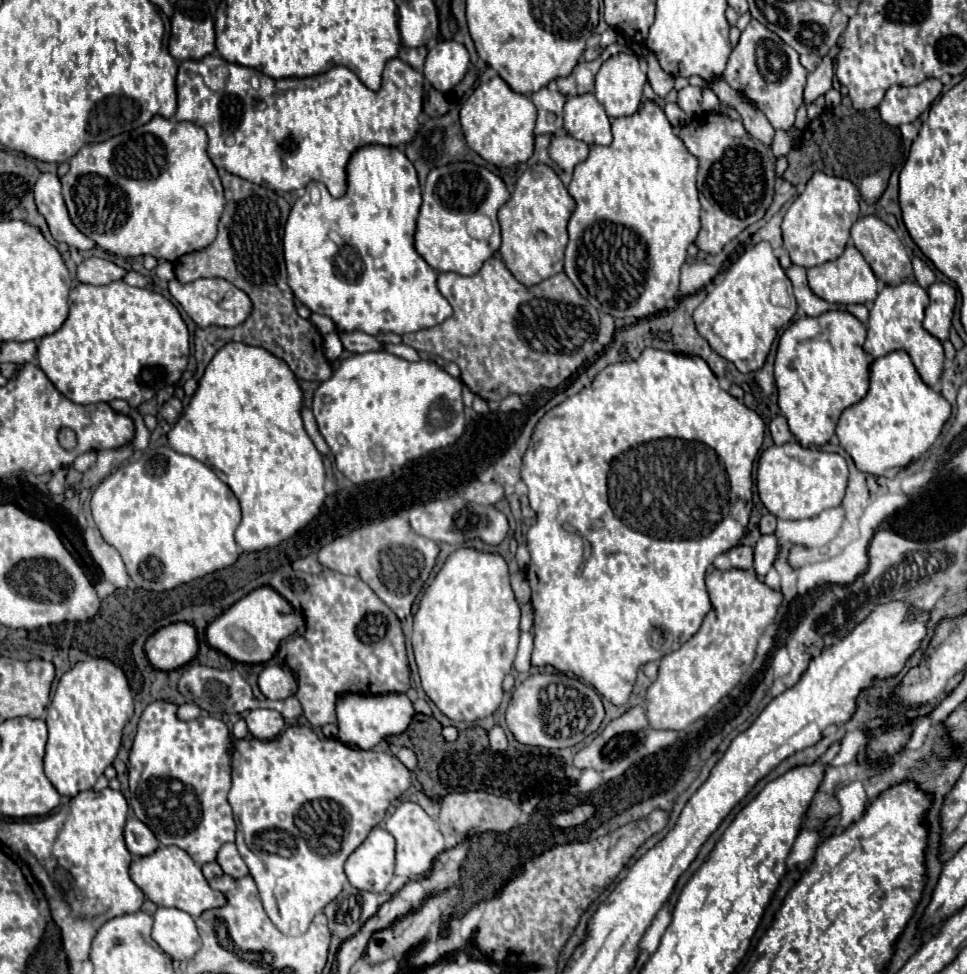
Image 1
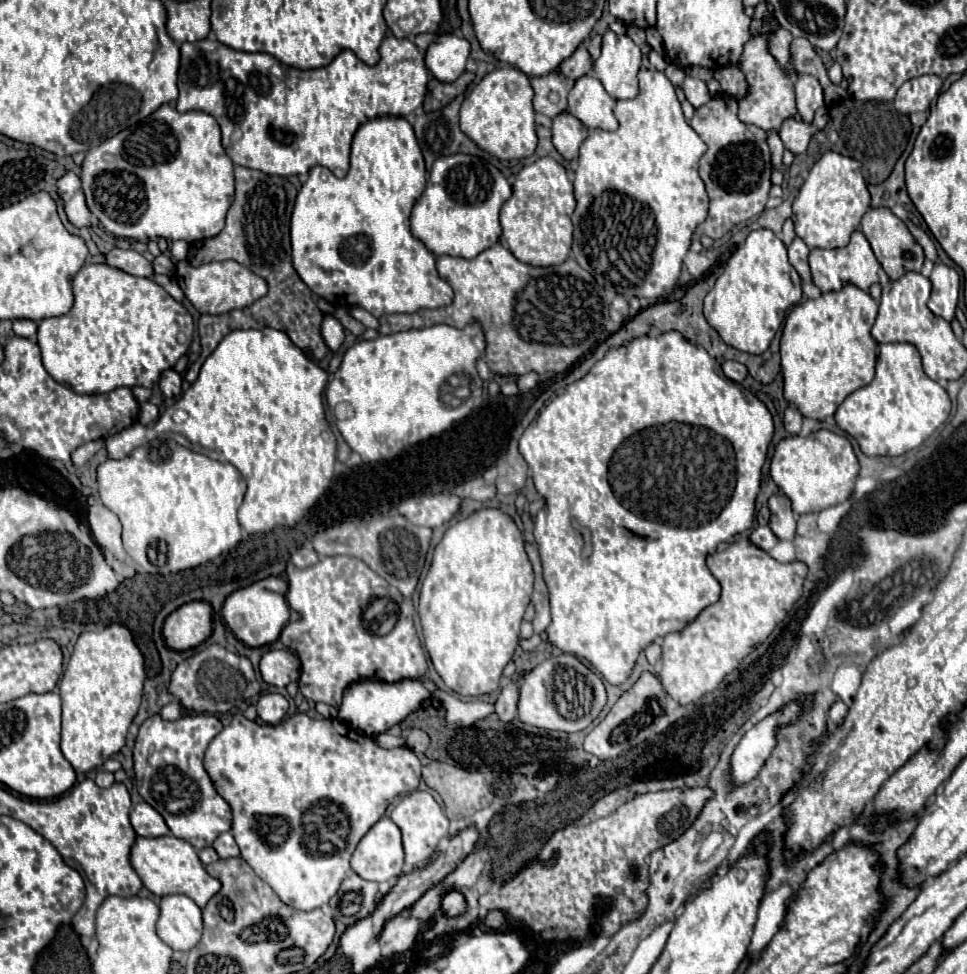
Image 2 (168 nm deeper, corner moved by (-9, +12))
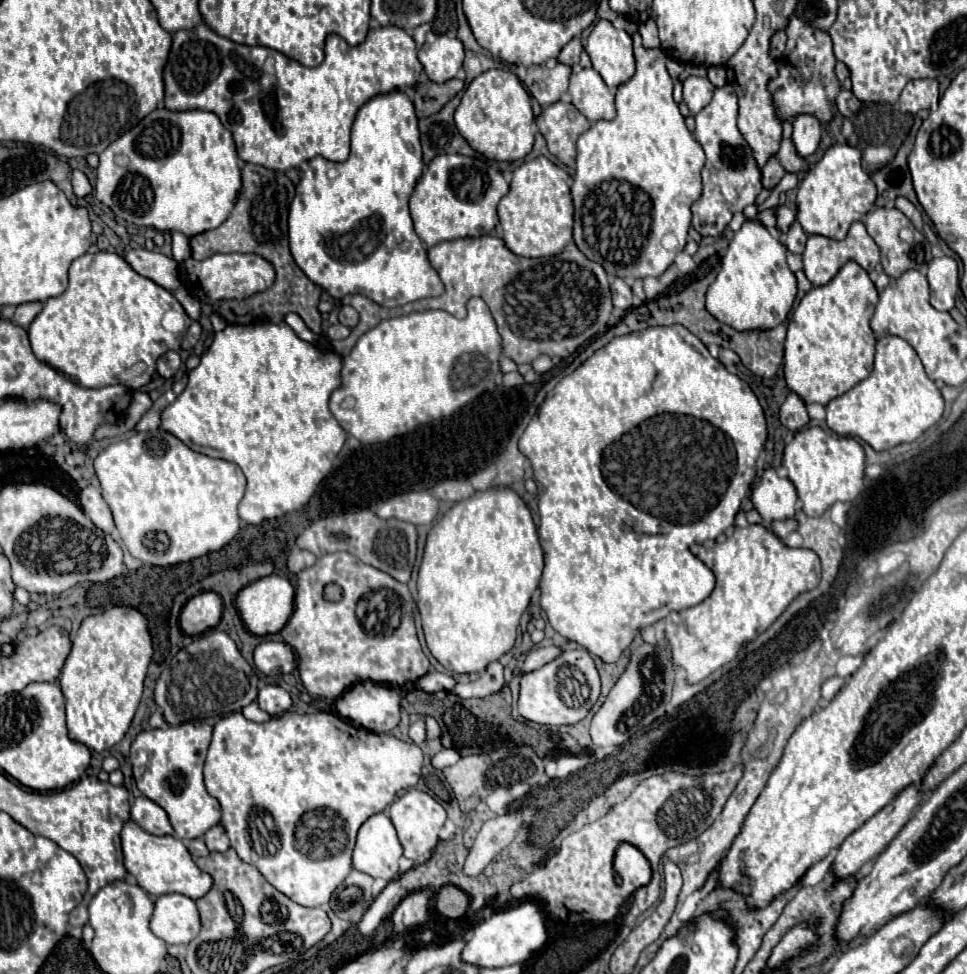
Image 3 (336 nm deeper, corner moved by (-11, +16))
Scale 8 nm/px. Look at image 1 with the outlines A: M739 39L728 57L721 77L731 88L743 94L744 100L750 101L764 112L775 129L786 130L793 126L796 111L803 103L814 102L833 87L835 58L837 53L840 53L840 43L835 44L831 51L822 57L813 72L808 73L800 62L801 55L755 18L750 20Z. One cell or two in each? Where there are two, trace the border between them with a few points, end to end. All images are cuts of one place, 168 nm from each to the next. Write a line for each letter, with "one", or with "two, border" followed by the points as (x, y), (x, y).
A: two, border (809, 73), (804, 81), (802, 94), (805, 102)

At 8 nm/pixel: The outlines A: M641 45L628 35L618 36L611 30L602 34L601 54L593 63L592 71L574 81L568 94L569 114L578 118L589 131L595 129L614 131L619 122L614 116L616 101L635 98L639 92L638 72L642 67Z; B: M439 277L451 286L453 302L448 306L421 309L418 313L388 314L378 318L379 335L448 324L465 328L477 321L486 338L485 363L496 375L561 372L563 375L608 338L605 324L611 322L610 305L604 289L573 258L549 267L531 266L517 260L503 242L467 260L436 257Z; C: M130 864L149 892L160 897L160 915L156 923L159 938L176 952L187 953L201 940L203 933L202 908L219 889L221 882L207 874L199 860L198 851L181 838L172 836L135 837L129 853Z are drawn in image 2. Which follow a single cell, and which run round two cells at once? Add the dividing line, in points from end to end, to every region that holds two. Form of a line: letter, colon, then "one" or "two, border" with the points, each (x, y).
A: two, border (590, 72), (603, 86), (616, 100)
B: one
C: two, border (160, 897), (162, 895), (182, 893), (187, 895), (201, 909)

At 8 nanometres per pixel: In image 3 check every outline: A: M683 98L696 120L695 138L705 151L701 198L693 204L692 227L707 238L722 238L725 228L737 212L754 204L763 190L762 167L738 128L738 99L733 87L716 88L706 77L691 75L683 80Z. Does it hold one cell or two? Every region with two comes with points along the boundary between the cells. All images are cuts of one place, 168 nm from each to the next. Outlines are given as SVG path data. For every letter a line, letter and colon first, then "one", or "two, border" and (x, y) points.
A: two, border (715, 86), (711, 98), (694, 115)

